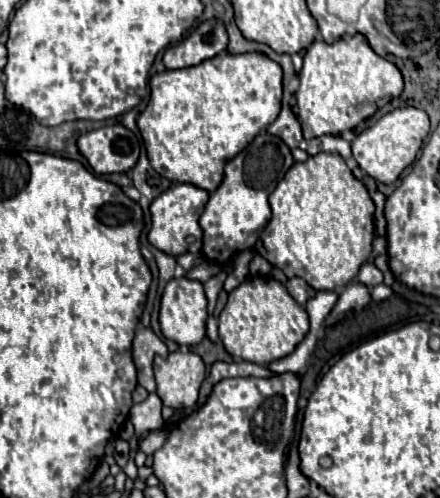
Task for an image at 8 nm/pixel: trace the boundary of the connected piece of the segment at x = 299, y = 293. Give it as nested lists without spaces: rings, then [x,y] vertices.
[[[300,277],[288,279],[286,287],[288,287],[288,293],[290,293],[290,295],[296,299],[296,303],[300,303],[300,305],[306,305],[306,301],[316,295],[316,291],[314,291],[304,279],[300,279]]]

